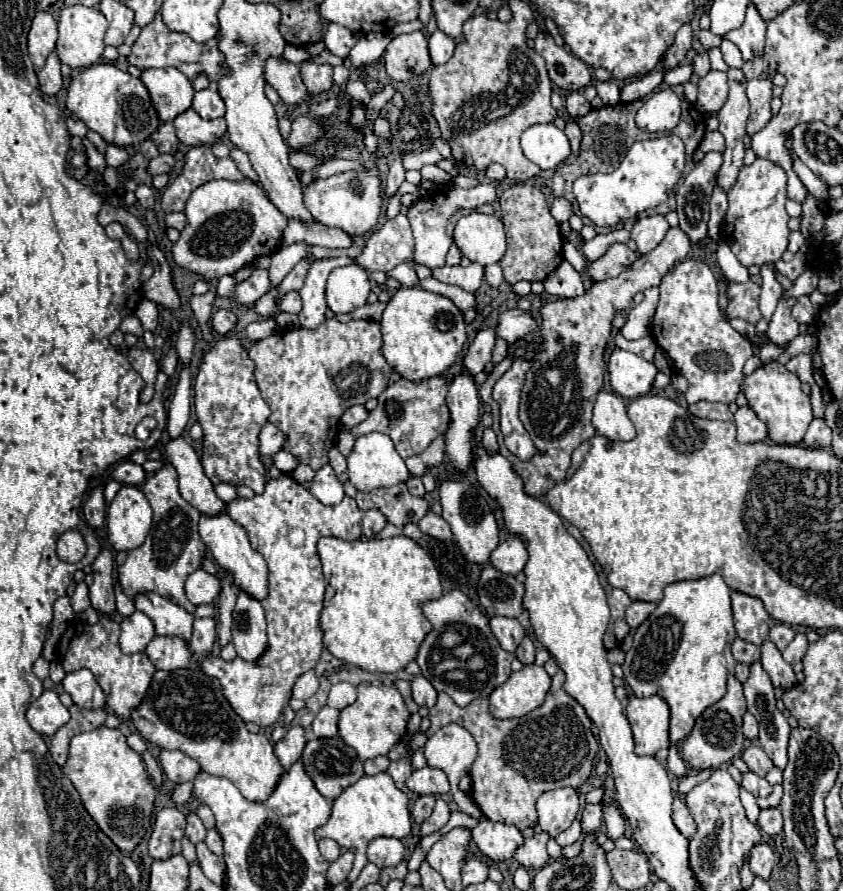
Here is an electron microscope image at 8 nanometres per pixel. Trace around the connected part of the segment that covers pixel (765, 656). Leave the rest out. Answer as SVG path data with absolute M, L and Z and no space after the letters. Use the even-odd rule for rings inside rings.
M769 639L761 645L761 665L769 673L771 683L775 687L789 689L789 687L797 685L797 679L795 679L791 665L781 657L781 651Z

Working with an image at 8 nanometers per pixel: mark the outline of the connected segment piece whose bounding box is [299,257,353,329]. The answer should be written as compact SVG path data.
M333 257L325 261L313 261L307 273L305 285L299 291L303 299L303 309L299 313L299 321L303 329L317 329L325 321L327 303L325 303L325 281L335 267L353 263L351 257Z

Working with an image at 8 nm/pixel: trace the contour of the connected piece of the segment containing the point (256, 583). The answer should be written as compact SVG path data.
M227 511L219 513L219 515L201 515L199 519L199 535L201 541L209 547L213 559L227 571L233 575L235 583L239 585L239 589L247 591L249 595L253 595L255 599L263 599L267 595L267 563L265 559L251 547L247 531L237 525Z

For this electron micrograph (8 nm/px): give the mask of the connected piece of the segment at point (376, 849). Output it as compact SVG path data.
M377 837L369 843L367 847L367 857L371 863L377 867L395 867L403 861L405 847L399 839L389 839L389 837Z

